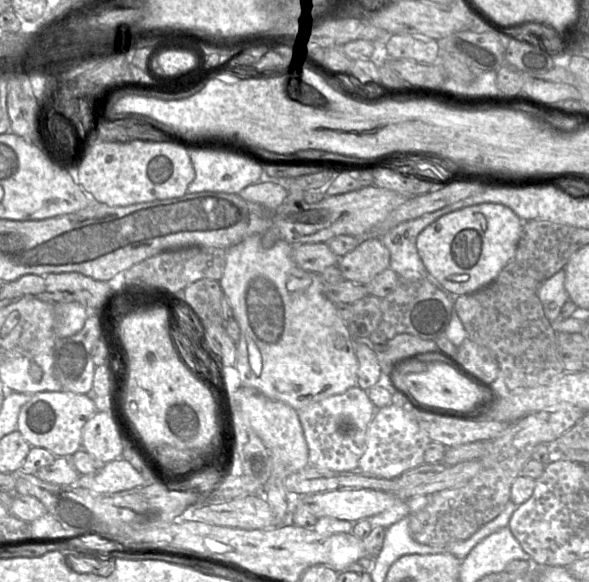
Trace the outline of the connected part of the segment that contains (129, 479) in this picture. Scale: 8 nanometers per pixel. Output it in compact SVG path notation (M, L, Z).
M121 457L106 463L105 466L100 471L94 474L80 475L76 484L71 484L71 485L78 485L80 487L87 488L89 490L99 493L115 493L124 490L130 490L132 488L140 487L145 484L147 484L146 479L127 460Z

